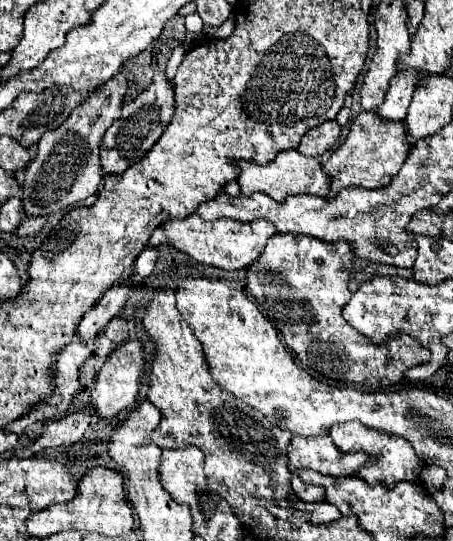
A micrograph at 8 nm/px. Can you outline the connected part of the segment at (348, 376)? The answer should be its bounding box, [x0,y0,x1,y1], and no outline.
[246,232,431,390]

